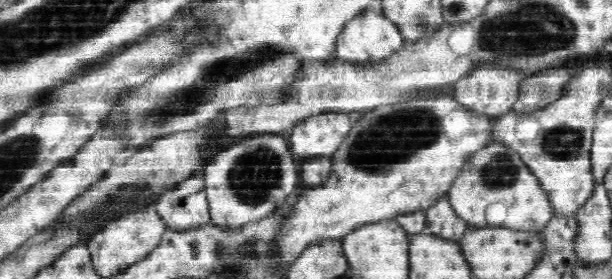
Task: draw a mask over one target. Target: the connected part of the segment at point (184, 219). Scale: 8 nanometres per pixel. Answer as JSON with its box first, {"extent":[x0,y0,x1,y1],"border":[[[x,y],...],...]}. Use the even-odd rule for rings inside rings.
{"extent":[157,176,211,228],"border":[[[202,176],[185,180],[173,191],[160,195],[157,211],[168,228],[194,228],[211,216],[206,183]]]}

